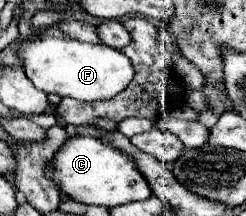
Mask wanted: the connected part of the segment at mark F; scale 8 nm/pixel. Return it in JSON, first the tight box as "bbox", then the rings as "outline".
{"bbox":[19,26,133,102],"outline":[[[47,26],[43,34],[39,32],[35,38],[29,38],[19,44],[19,58],[23,62],[23,70],[27,78],[45,94],[59,94],[77,98],[83,102],[107,100],[127,88],[133,80],[131,60],[103,44],[87,44],[65,36],[59,28]]]}

